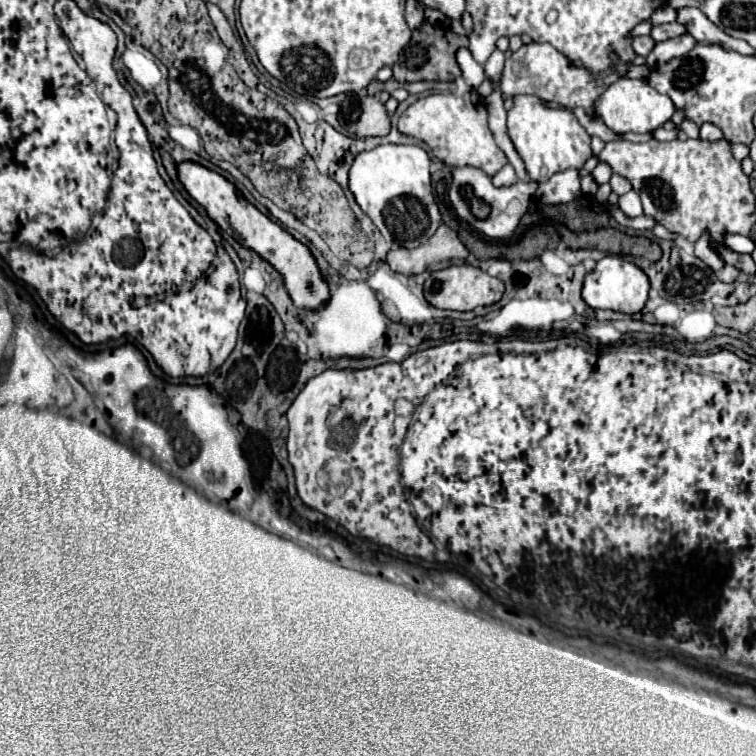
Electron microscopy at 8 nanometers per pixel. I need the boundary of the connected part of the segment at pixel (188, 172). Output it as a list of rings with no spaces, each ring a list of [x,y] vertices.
[[[179,162],[177,164],[177,178],[185,186],[185,190],[207,210],[209,218],[219,224],[227,234],[231,234],[239,244],[245,248],[255,250],[261,258],[265,258],[269,264],[273,264],[281,276],[285,278],[287,292],[297,308],[309,308],[317,310],[319,306],[327,304],[329,300],[329,286],[321,278],[321,272],[315,264],[315,258],[311,256],[309,248],[295,240],[283,226],[267,218],[263,212],[259,212],[251,202],[247,202],[235,186],[223,178],[221,174],[197,164],[197,162]]]

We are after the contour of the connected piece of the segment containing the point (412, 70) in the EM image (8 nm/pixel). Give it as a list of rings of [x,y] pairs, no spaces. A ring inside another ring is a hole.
[[[427,20],[421,24],[421,28],[413,30],[411,42],[401,52],[399,60],[393,64],[393,78],[401,84],[405,82],[417,82],[417,80],[443,80],[451,82],[461,76],[459,64],[455,60],[455,50],[461,46],[467,46],[467,36],[457,36],[451,32],[449,26],[431,26]]]

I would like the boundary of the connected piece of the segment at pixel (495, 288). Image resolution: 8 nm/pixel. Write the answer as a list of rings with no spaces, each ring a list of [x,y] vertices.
[[[461,264],[461,266],[449,266],[445,270],[433,272],[427,280],[425,280],[425,298],[429,304],[433,304],[435,308],[445,308],[445,310],[473,310],[477,306],[487,306],[487,304],[495,304],[501,300],[503,296],[503,282],[489,276],[487,272],[483,272],[481,268],[469,266],[469,264]]]

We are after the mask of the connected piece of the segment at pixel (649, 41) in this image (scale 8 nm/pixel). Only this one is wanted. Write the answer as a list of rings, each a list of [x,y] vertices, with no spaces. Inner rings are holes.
[[[637,36],[633,40],[633,50],[639,54],[639,56],[647,56],[655,46],[655,40],[651,36]]]

